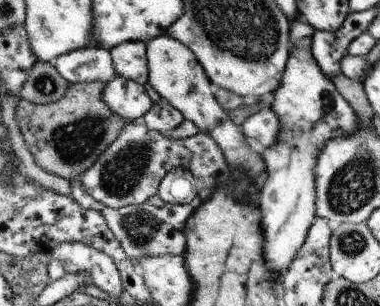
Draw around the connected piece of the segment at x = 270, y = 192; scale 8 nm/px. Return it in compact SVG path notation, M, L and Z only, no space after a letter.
M301 16L290 22L290 59L287 61L283 81L273 92L272 102L268 106L279 114L282 131L276 145L266 147L263 152L267 175L259 188L260 210L267 239L265 258L276 277L283 275L290 267L318 216L315 176L323 145L338 135L352 135L358 129L355 110L331 78L323 73L315 59L312 50L315 29Z

